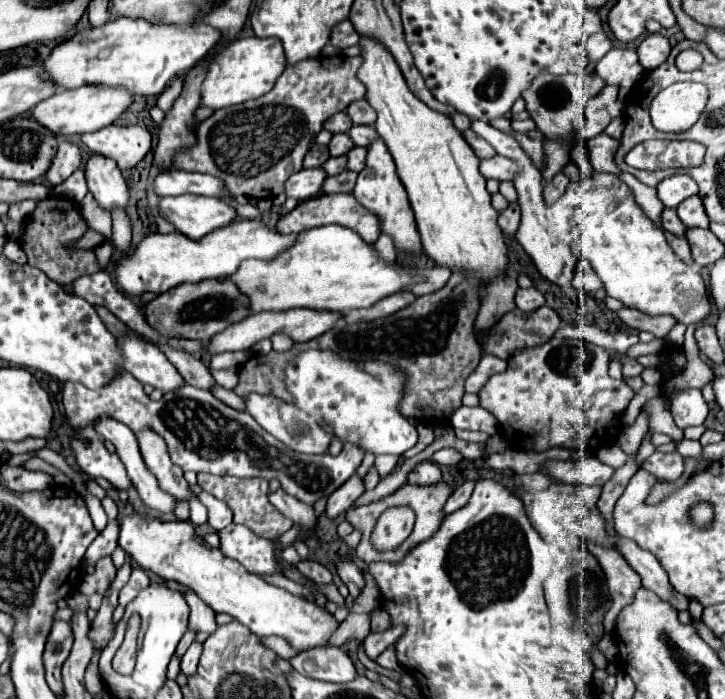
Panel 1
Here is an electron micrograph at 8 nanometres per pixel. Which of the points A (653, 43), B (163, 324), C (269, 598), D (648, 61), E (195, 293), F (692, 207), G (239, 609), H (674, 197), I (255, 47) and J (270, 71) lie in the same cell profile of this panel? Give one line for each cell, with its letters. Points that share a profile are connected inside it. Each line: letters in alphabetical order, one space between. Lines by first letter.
A D
B E
C G
F
H
I J

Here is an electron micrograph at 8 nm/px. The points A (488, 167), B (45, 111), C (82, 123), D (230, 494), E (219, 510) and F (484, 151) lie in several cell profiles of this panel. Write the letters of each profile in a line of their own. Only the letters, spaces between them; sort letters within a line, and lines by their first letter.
A
B C
D
E
F

